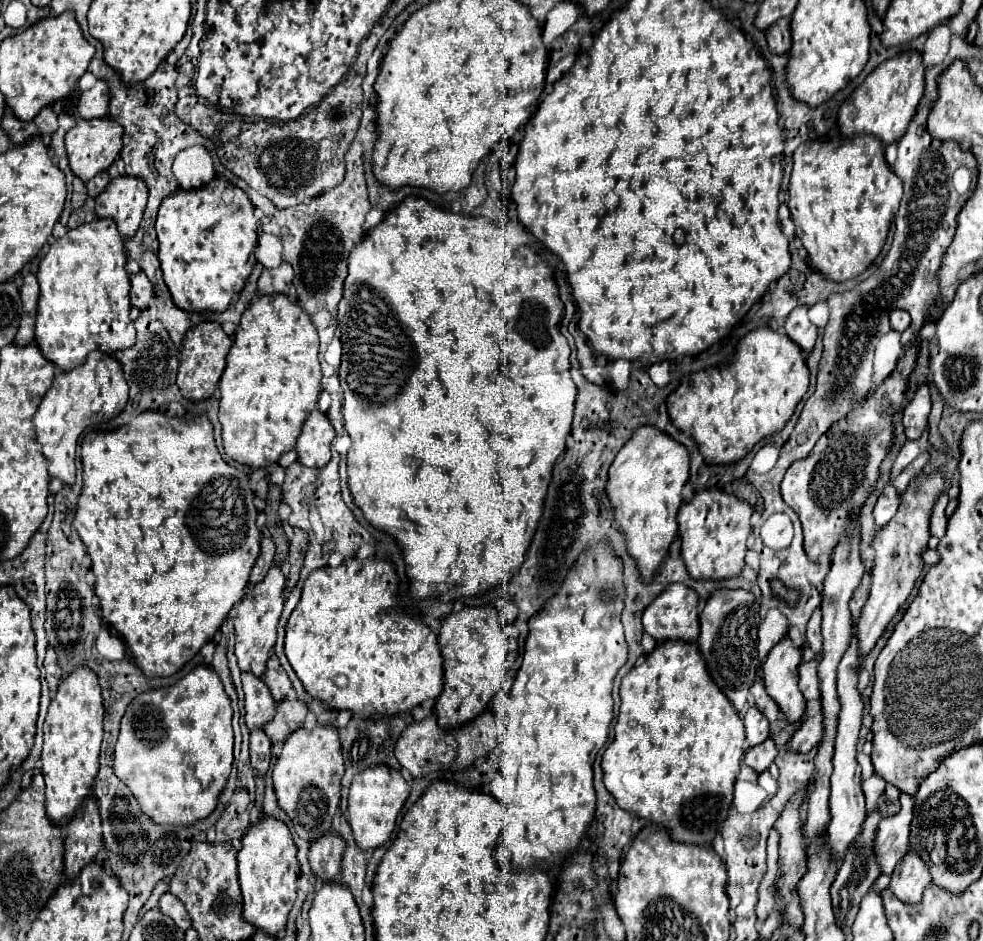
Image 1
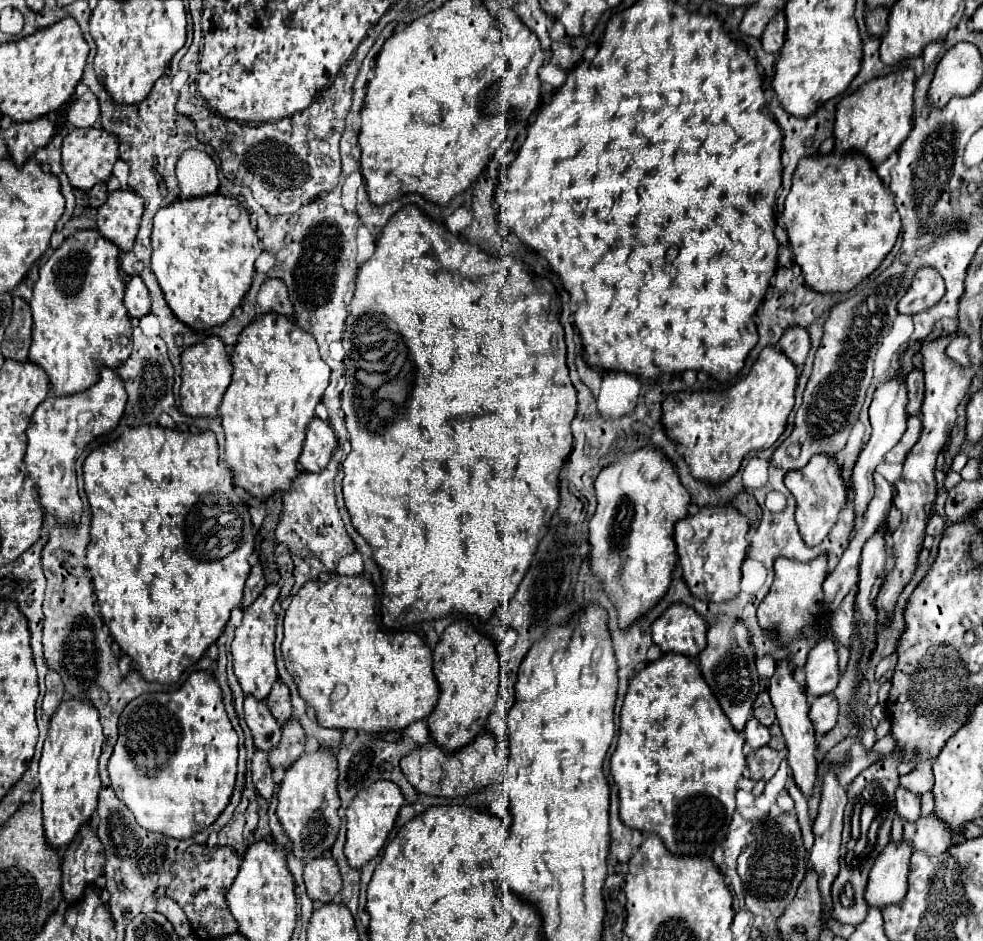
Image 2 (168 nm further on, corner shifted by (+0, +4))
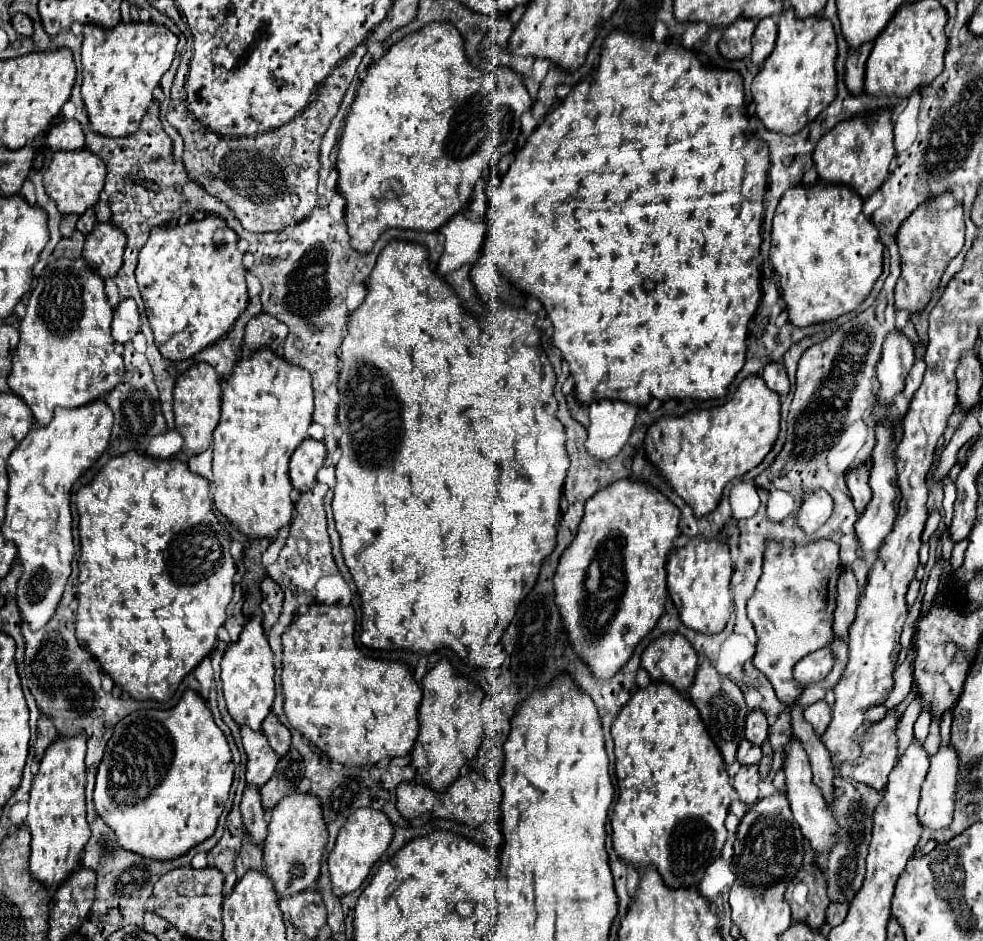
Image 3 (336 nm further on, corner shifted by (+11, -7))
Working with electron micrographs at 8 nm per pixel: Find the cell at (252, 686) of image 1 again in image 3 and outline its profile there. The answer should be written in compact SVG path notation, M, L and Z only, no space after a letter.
M240 729L244 751L248 755L246 763L246 781L248 785L264 785L278 765L278 755L270 749L264 733L254 733L252 729Z

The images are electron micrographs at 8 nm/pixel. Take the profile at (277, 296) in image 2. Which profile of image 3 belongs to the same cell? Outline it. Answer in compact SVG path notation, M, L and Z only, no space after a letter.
M262 311L262 313L258 313L258 317L248 321L244 345L254 351L270 345L276 351L278 345L286 339L286 335L288 335L286 325L282 325L282 321L278 321L276 317L270 317L268 313Z

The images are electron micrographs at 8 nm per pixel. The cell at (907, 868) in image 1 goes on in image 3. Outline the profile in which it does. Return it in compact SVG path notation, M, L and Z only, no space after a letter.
M946 745L930 759L930 769L922 785L922 799L918 807L918 821L922 821L922 829L936 831L952 823L956 787L958 757L952 745Z

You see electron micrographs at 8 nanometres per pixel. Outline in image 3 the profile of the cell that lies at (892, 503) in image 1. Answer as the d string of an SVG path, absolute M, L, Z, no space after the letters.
M862 465L858 471L852 471L848 475L848 489L858 515L862 515L862 511L866 509L872 497L872 489L868 487L868 477L870 477L870 467L866 465Z

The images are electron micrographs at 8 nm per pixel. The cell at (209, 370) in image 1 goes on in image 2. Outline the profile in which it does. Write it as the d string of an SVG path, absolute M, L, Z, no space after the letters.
M209 336L205 342L185 350L185 354L181 356L181 364L183 364L183 372L181 372L181 378L183 378L181 410L183 410L183 414L187 414L191 418L217 416L217 408L223 400L227 386L231 384L231 372L233 372L225 344L217 336Z

